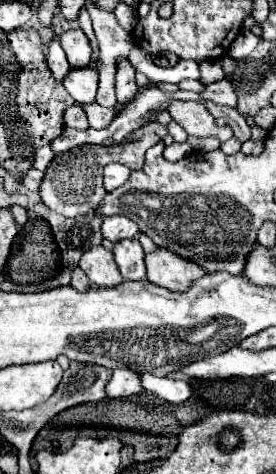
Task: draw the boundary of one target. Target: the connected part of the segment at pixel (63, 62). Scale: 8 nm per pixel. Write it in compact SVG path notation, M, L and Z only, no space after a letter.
M54 38L54 40L50 42L50 46L48 46L46 62L48 62L48 68L50 68L52 76L54 76L58 82L62 82L64 76L70 72L70 64L68 64L68 60L66 60L66 56L64 56L64 50L62 50L62 46L60 46L60 42L58 42L56 38Z

